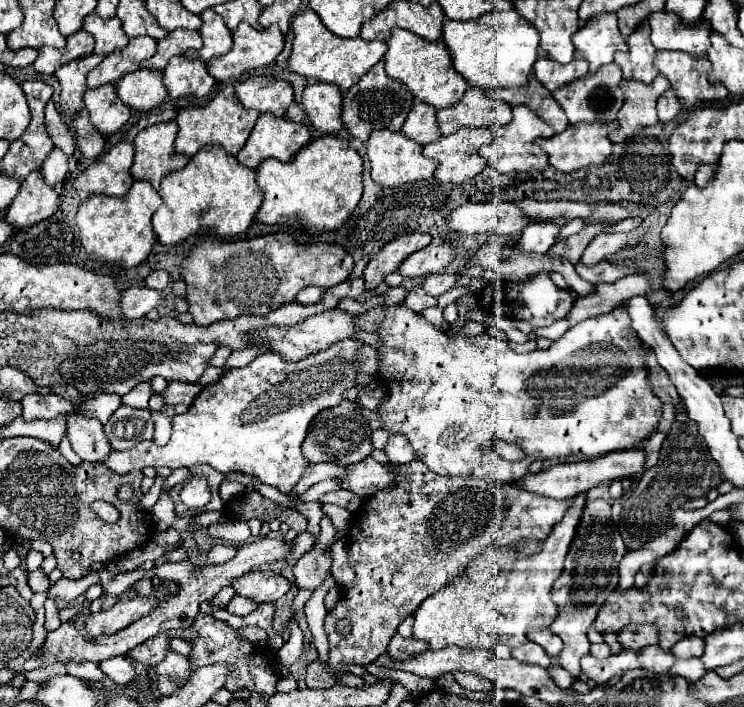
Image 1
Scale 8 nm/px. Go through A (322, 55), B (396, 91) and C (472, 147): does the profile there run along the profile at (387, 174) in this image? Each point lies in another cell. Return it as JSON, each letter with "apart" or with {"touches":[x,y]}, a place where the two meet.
{"A":"apart","B":{"touches":[381,129]},"C":{"touches":[430,158]}}

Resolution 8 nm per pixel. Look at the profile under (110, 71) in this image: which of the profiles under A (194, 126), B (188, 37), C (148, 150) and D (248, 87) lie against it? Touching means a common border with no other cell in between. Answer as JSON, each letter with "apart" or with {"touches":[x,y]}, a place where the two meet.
{"A":"apart","B":{"touches":[151,56]},"C":"apart","D":"apart"}

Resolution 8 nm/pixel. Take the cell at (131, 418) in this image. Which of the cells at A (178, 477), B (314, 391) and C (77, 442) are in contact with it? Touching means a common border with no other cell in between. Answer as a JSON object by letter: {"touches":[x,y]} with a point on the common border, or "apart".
{"A":"apart","B":{"touches":[132,447]},"C":{"touches":[107,438]}}

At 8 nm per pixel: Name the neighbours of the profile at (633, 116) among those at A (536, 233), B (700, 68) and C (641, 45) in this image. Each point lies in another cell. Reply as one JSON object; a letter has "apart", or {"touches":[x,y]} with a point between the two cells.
{"A":"apart","B":{"touches":[662,95]},"C":{"touches":[641,80]}}

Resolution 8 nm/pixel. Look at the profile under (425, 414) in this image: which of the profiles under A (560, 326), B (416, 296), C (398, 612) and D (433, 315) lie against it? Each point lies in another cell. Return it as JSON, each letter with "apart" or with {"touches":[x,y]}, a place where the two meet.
{"A":{"touches":[562,335]},"B":{"touches":[410,309]},"C":{"touches":[453,476]},"D":{"touches":[432,323]}}

